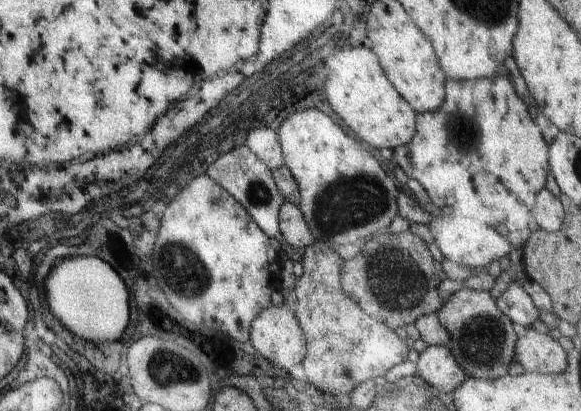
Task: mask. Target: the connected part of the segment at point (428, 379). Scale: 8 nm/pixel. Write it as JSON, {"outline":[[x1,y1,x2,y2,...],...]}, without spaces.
{"outline":[[429,345,418,352,415,375,430,387,451,394,465,379,462,368,445,345]]}

